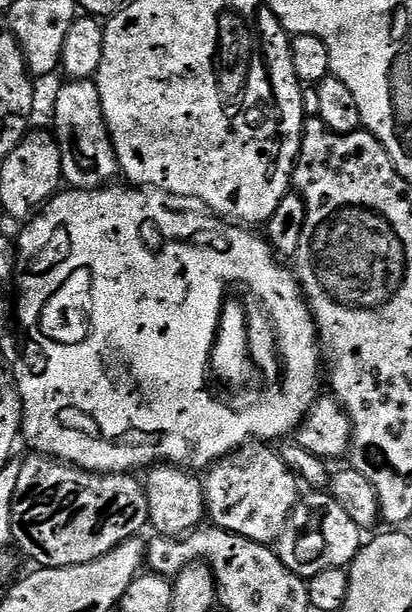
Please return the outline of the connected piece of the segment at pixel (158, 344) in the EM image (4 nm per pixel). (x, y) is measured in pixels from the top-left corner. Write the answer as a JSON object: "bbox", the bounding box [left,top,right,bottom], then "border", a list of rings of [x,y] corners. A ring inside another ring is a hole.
{"bbox":[17,186,316,474],"border":[[[106,186],[102,188],[98,188],[95,191],[91,191],[89,189],[81,189],[79,191],[76,190],[60,190],[55,193],[54,196],[51,197],[50,200],[47,201],[46,204],[43,205],[42,208],[39,209],[38,213],[31,217],[30,220],[26,221],[22,225],[23,233],[20,234],[19,240],[17,236],[17,247],[19,249],[19,273],[17,276],[17,285],[19,284],[19,324],[21,327],[27,331],[27,364],[23,364],[19,368],[19,376],[17,372],[17,387],[19,393],[21,394],[21,398],[23,399],[23,430],[21,433],[22,439],[27,440],[27,444],[31,447],[30,451],[32,453],[41,455],[41,456],[50,456],[51,459],[60,461],[65,464],[70,464],[77,468],[84,468],[87,472],[97,472],[100,474],[135,474],[138,473],[138,468],[143,468],[142,470],[150,469],[152,466],[158,466],[161,464],[174,464],[176,468],[181,468],[184,470],[200,470],[199,468],[203,468],[202,470],[210,469],[212,466],[228,459],[232,454],[238,453],[235,452],[238,450],[242,444],[247,444],[250,442],[254,436],[257,436],[265,442],[275,442],[275,432],[283,433],[284,437],[290,437],[291,434],[287,430],[290,428],[292,432],[295,432],[295,429],[292,428],[291,424],[296,426],[298,429],[298,424],[296,424],[295,420],[302,424],[303,422],[299,418],[299,412],[303,412],[303,408],[287,408],[287,386],[284,385],[283,392],[280,392],[279,395],[275,395],[274,399],[270,399],[268,401],[268,405],[260,406],[260,408],[256,409],[256,412],[253,415],[240,415],[238,413],[229,412],[227,408],[222,407],[219,403],[216,403],[215,400],[211,399],[211,396],[207,394],[206,385],[209,383],[209,372],[203,369],[203,365],[206,363],[209,364],[210,356],[211,356],[211,348],[214,346],[215,335],[217,334],[217,324],[218,318],[221,316],[221,312],[219,310],[219,297],[220,297],[220,289],[223,288],[223,278],[234,278],[234,277],[246,277],[247,282],[251,282],[253,289],[260,297],[264,297],[267,301],[267,304],[270,304],[268,313],[273,317],[275,316],[275,324],[282,325],[286,329],[291,328],[291,332],[287,332],[284,336],[291,336],[291,340],[299,339],[299,348],[307,348],[307,352],[303,352],[303,356],[307,356],[307,360],[303,360],[303,368],[299,368],[299,372],[295,372],[295,376],[299,376],[299,380],[303,380],[303,384],[311,384],[311,380],[314,379],[314,353],[316,350],[311,349],[311,334],[310,334],[310,324],[308,324],[307,316],[311,313],[310,307],[304,299],[305,292],[301,287],[299,288],[300,281],[297,279],[296,273],[294,271],[291,272],[287,268],[282,268],[280,261],[277,259],[276,253],[273,251],[273,248],[270,243],[262,235],[258,236],[258,231],[252,230],[247,226],[240,226],[235,222],[226,222],[221,218],[216,218],[213,222],[211,222],[211,228],[205,227],[205,220],[200,216],[177,216],[171,215],[167,212],[166,209],[163,209],[161,202],[157,202],[156,199],[145,197],[142,193],[141,187],[139,186],[126,186],[127,188],[115,188],[116,186]],[[83,280],[87,280],[87,288],[79,288],[83,284]],[[62,288],[71,288],[68,290],[64,296],[59,296],[55,300],[55,304],[59,308],[67,307],[67,308],[80,308],[81,311],[87,312],[87,324],[91,328],[83,329],[83,328],[75,328],[79,324],[79,320],[74,316],[71,312],[59,312],[55,316],[55,324],[59,329],[56,330],[55,336],[59,340],[75,340],[72,344],[54,344],[51,340],[43,340],[43,307],[46,306],[47,303],[50,302],[51,299],[54,298],[55,295],[58,294]]]}

